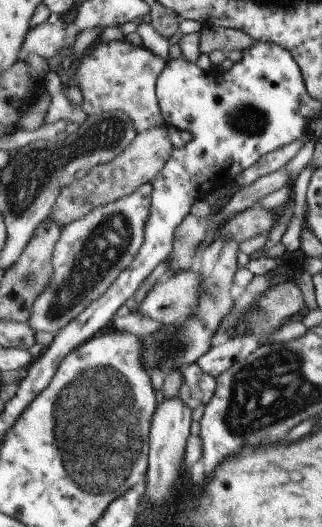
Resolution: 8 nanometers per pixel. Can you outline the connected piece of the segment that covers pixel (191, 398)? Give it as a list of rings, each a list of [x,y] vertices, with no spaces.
[[[188,363],[183,369],[183,382],[179,396],[190,408],[206,406],[217,392],[217,377],[202,370],[197,363]]]

